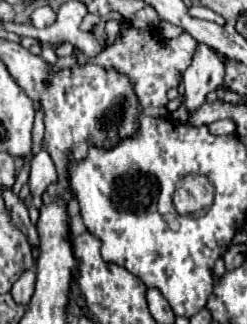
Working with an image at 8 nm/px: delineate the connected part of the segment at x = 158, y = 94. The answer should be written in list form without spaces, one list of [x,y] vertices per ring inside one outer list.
[[[123,22],[117,40],[103,48],[95,58],[87,58],[83,54],[77,56],[77,64],[97,64],[105,70],[117,70],[119,74],[125,74],[133,86],[133,92],[139,98],[139,106],[145,110],[149,106],[165,106],[167,104],[167,90],[169,88],[177,88],[181,82],[181,76],[193,56],[193,48],[195,48],[195,40],[183,32],[181,36],[173,38],[173,40],[165,40],[159,36],[159,32],[155,28],[135,28],[131,22]]]

